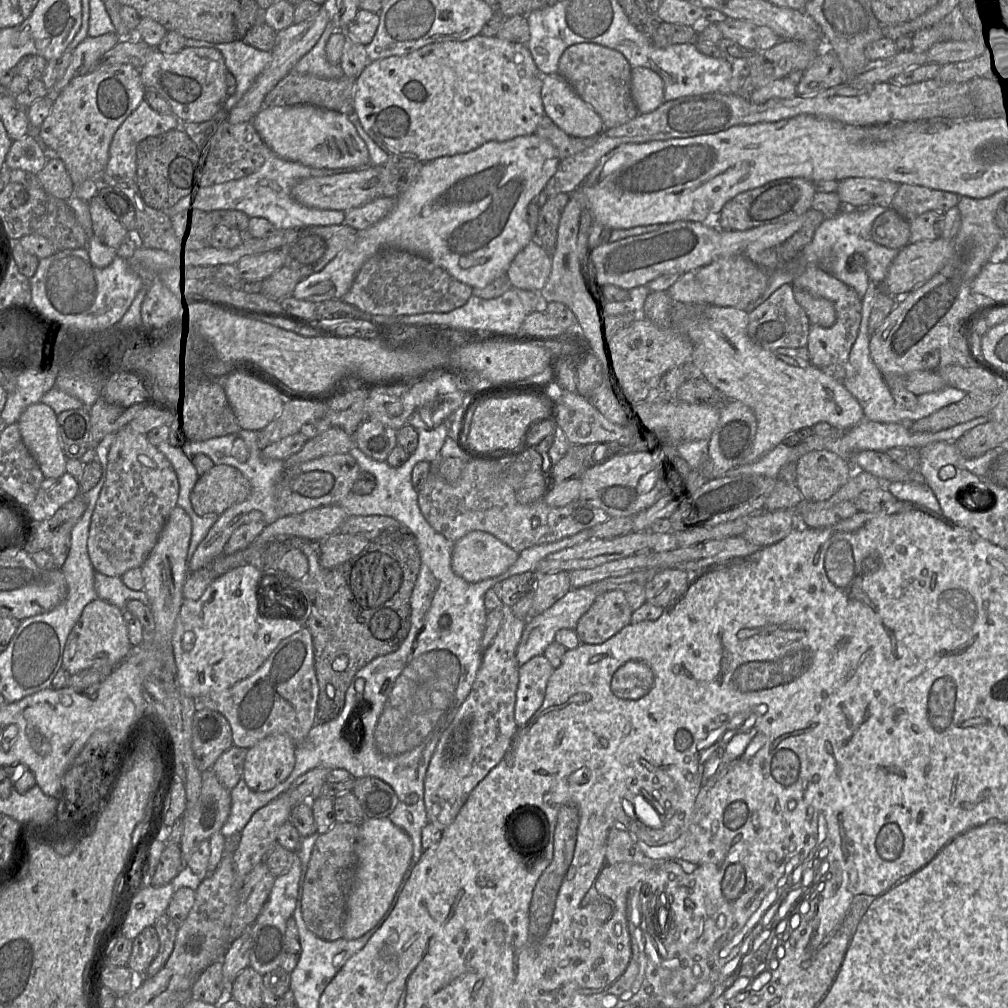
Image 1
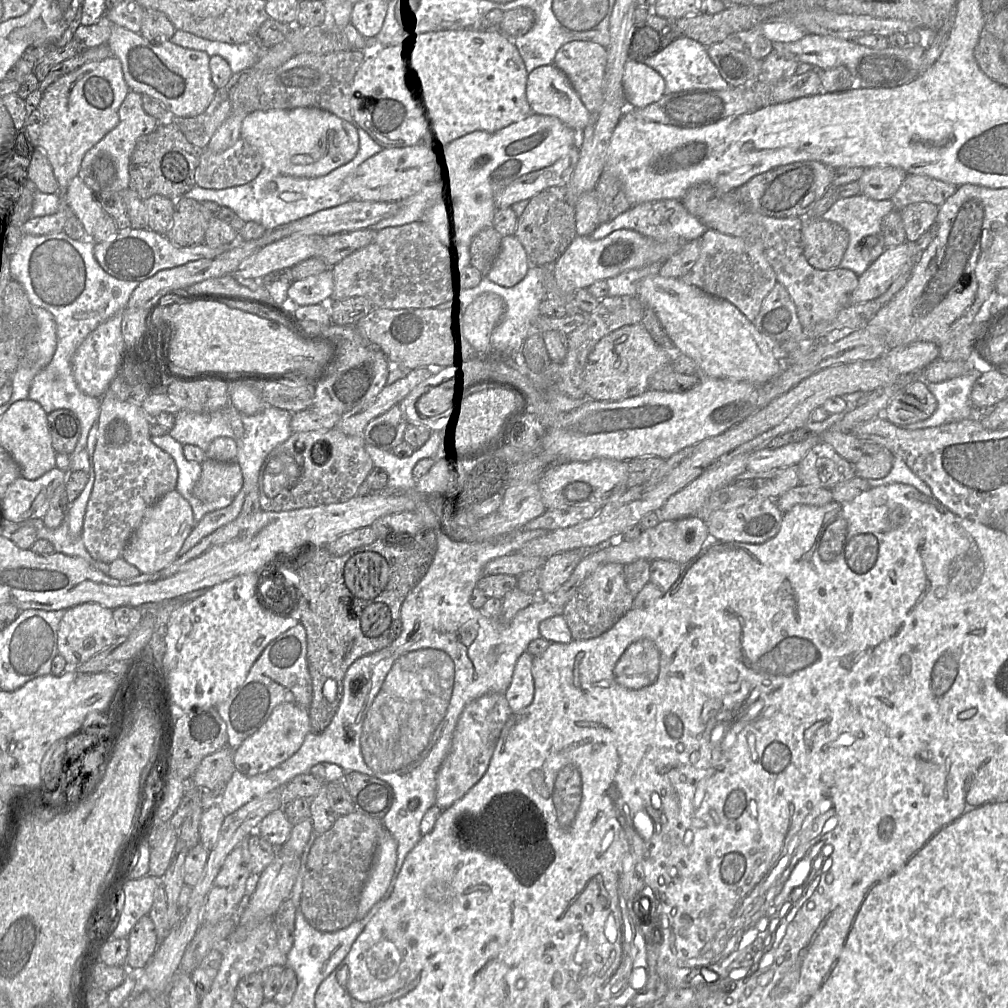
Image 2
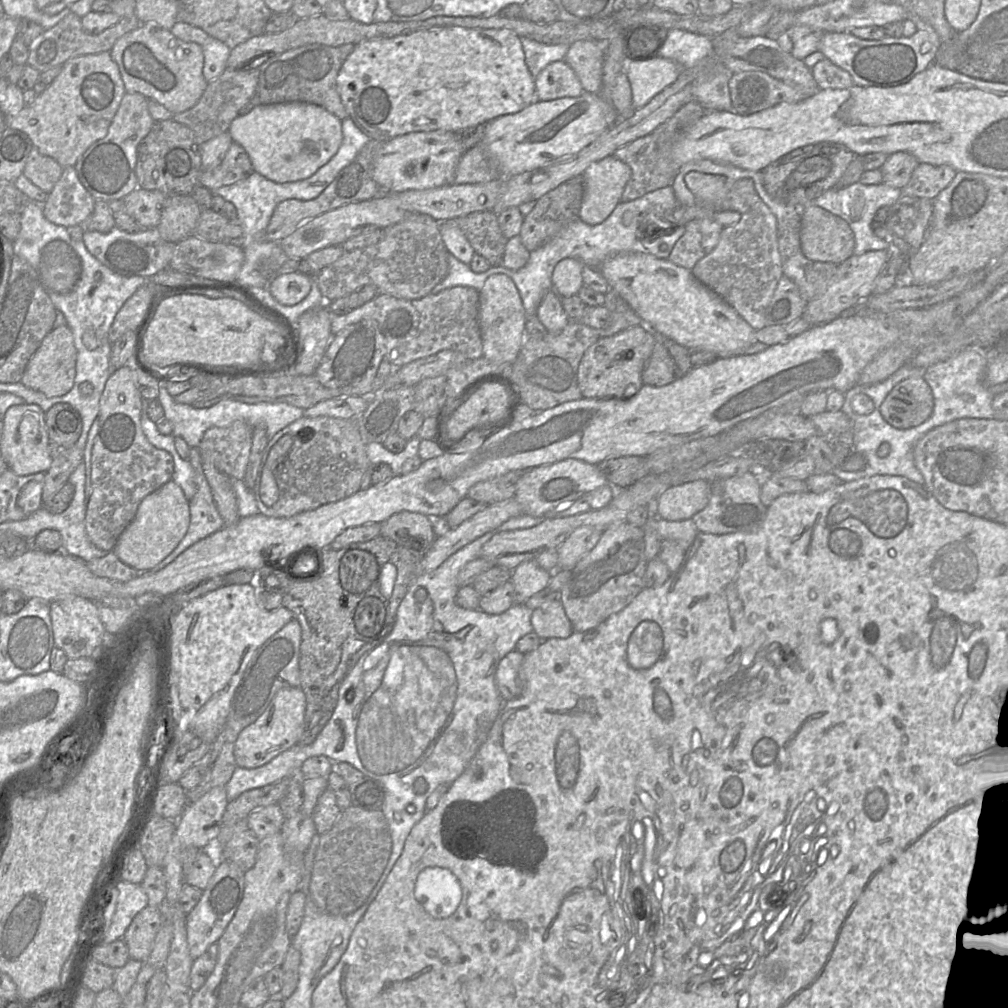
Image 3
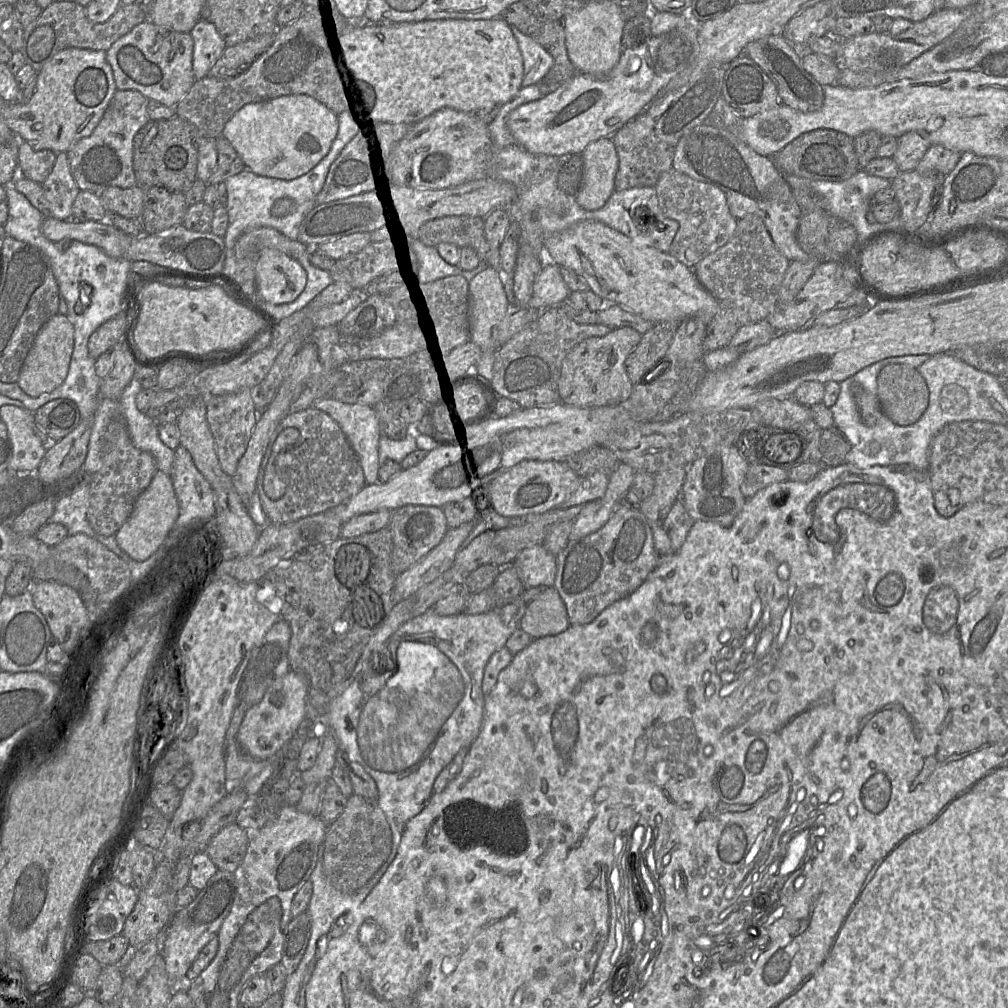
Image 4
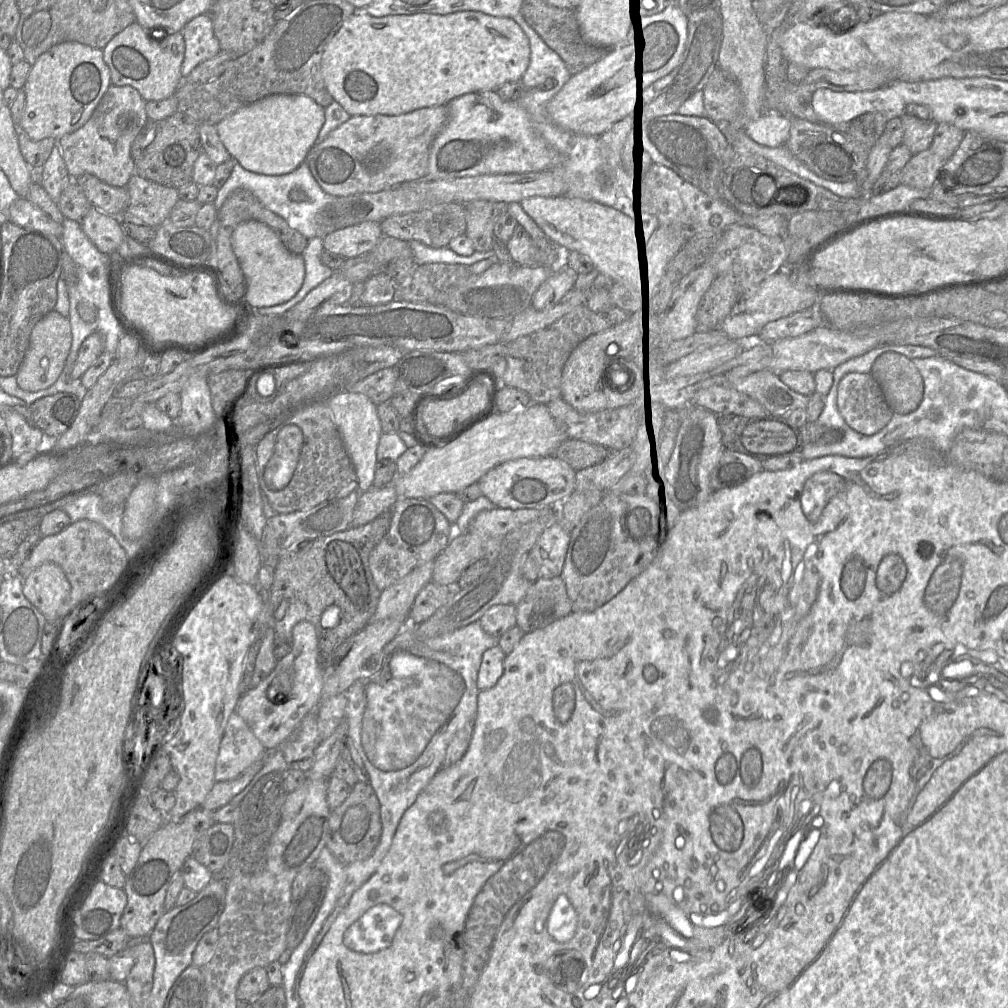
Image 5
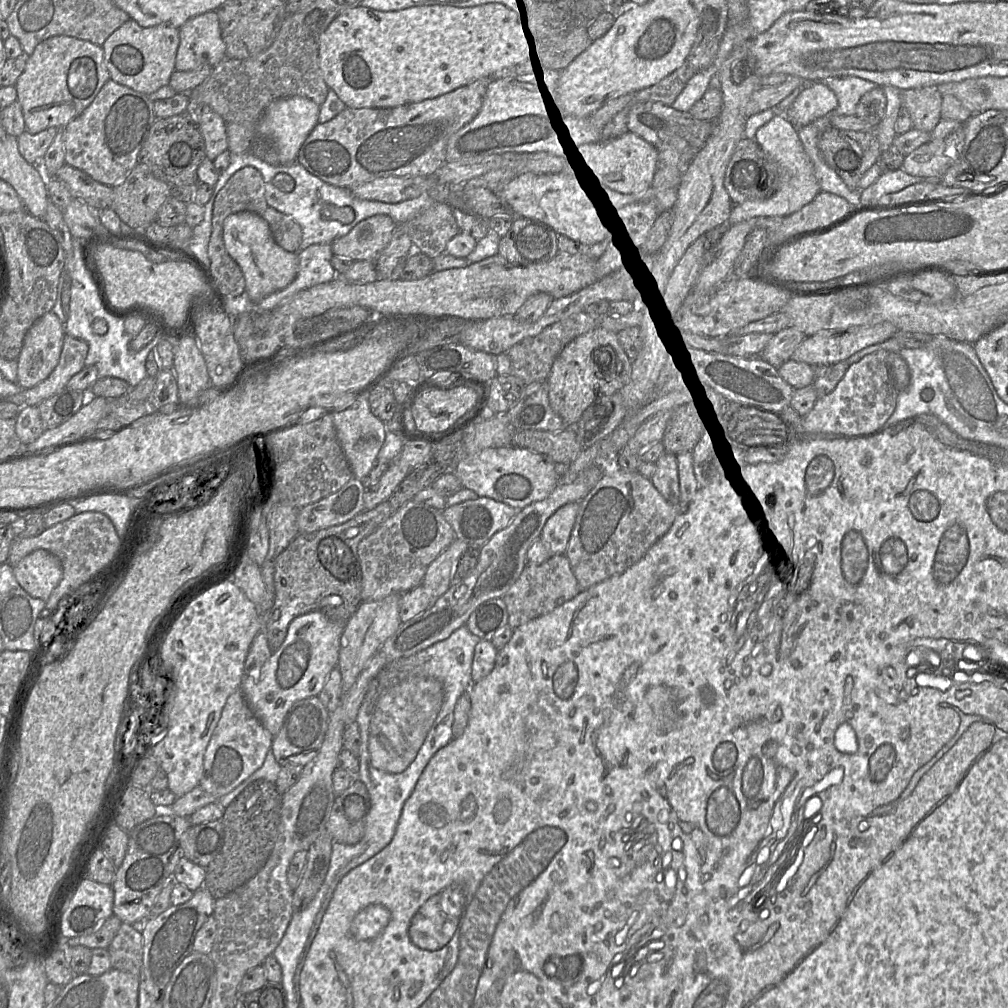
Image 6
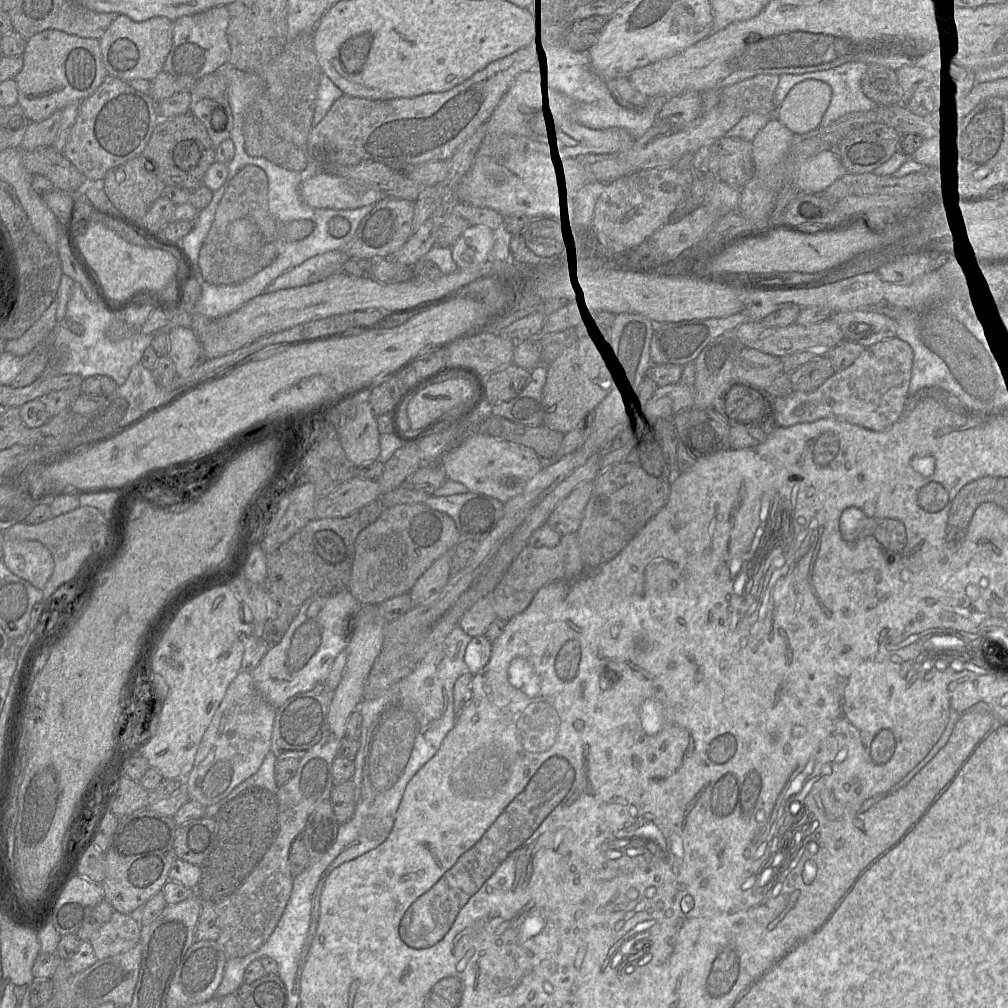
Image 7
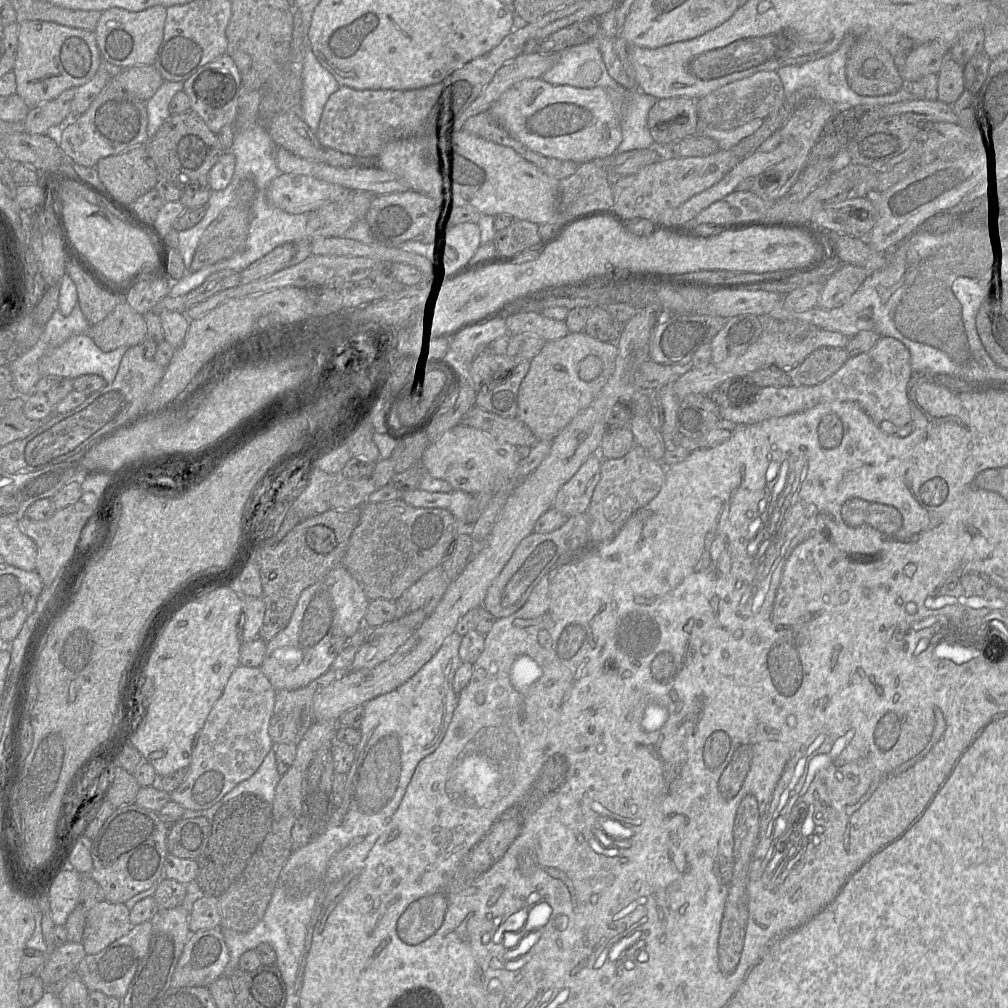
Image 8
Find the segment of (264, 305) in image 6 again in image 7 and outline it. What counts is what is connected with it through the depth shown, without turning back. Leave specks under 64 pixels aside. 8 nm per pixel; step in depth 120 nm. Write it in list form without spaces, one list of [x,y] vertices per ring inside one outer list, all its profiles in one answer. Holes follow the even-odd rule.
[[[340,250],[315,255],[278,276],[264,292],[275,292],[319,282],[342,271],[348,256]]]

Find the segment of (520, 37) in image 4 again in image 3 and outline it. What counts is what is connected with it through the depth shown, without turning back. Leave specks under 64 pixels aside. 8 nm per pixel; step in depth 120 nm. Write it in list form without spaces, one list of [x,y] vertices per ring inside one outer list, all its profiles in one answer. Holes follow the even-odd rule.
[[[520,38],[525,64],[533,78],[546,66],[563,61],[569,46],[565,44],[547,45],[527,38]]]

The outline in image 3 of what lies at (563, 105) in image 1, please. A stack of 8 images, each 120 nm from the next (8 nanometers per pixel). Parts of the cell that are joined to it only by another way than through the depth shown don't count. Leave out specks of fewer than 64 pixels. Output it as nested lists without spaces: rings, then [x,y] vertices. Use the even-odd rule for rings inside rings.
[[[564,61],[549,64],[533,80],[538,101],[578,97],[584,92],[574,71]]]

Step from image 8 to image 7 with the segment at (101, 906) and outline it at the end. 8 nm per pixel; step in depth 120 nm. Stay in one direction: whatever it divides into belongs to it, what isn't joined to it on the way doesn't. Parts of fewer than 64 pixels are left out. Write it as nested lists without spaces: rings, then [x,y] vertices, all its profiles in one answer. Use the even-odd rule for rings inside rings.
[[[114,911],[109,921],[107,921],[98,931],[89,939],[94,953],[98,959],[131,950],[140,940],[141,926],[129,915]]]

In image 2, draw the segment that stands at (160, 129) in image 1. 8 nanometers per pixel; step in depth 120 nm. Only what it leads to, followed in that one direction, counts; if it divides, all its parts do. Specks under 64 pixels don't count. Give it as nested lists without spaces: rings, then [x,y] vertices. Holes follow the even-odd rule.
[[[130,91],[119,108],[119,123],[85,155],[78,177],[94,192],[122,192],[131,187],[130,157],[137,141],[152,133],[161,123],[146,113],[141,94]]]

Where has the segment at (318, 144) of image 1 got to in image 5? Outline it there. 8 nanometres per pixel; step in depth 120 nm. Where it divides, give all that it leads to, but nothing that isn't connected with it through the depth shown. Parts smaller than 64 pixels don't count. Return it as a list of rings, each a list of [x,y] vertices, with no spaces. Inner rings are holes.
[[[274,94],[228,115],[216,127],[237,163],[258,174],[282,175],[297,169],[317,143],[325,122],[325,108],[304,94]]]

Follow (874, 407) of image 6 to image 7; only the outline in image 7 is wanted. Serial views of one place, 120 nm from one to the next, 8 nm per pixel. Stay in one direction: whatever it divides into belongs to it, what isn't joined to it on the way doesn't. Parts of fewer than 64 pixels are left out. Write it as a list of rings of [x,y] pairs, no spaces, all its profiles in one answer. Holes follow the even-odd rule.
[[[885,339],[869,347],[853,363],[835,371],[811,392],[792,391],[770,400],[775,423],[790,427],[823,418],[835,418],[873,431],[890,428],[900,417],[908,395],[911,352]]]

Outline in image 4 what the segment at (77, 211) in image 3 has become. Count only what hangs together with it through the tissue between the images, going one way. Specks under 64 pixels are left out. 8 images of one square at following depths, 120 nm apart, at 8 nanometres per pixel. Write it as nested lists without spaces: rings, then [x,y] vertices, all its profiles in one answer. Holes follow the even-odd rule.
[[[57,153],[53,169],[41,185],[48,201],[48,215],[70,220],[72,205],[80,189],[71,173],[67,153]]]

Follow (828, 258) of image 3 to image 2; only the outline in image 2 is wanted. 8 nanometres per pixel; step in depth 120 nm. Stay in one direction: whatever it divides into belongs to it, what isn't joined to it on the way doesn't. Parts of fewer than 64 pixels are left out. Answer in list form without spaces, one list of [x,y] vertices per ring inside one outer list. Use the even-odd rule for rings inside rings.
[[[808,216],[802,220],[804,256],[816,269],[839,267],[848,249],[849,239],[849,232],[835,222]]]

